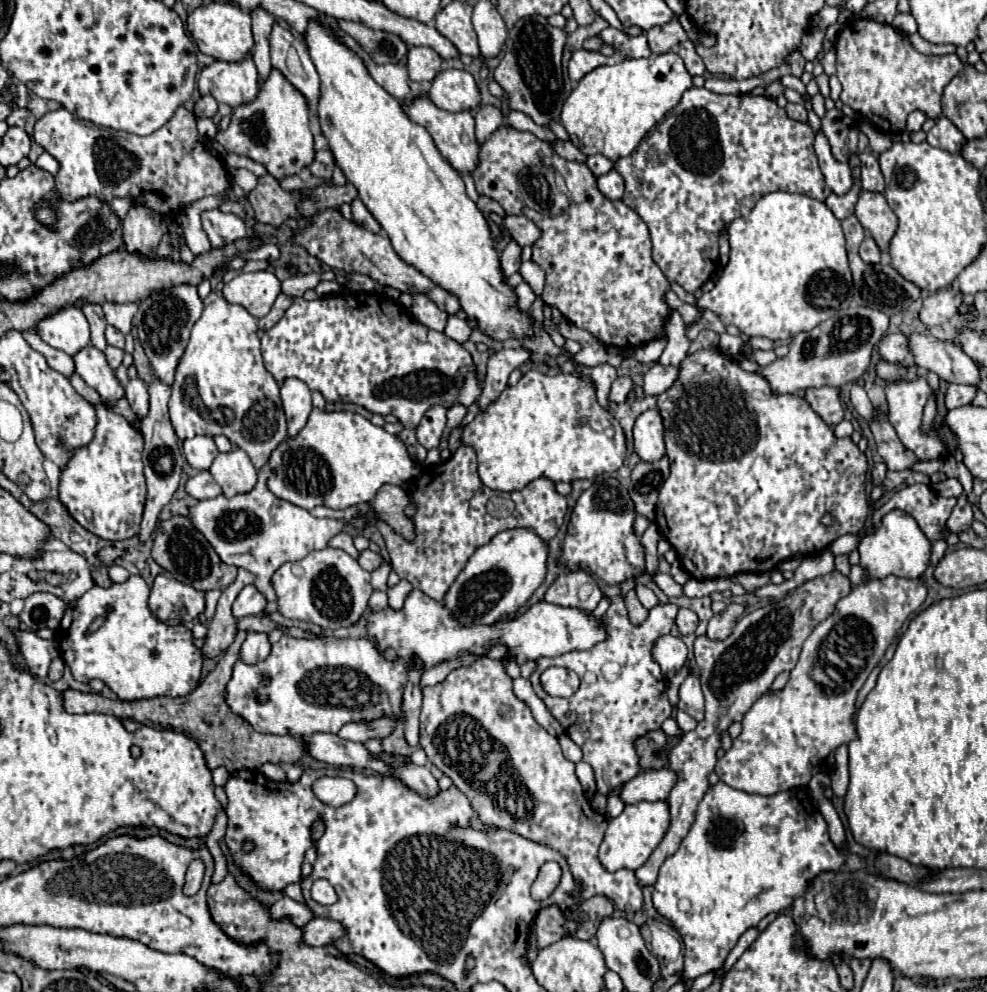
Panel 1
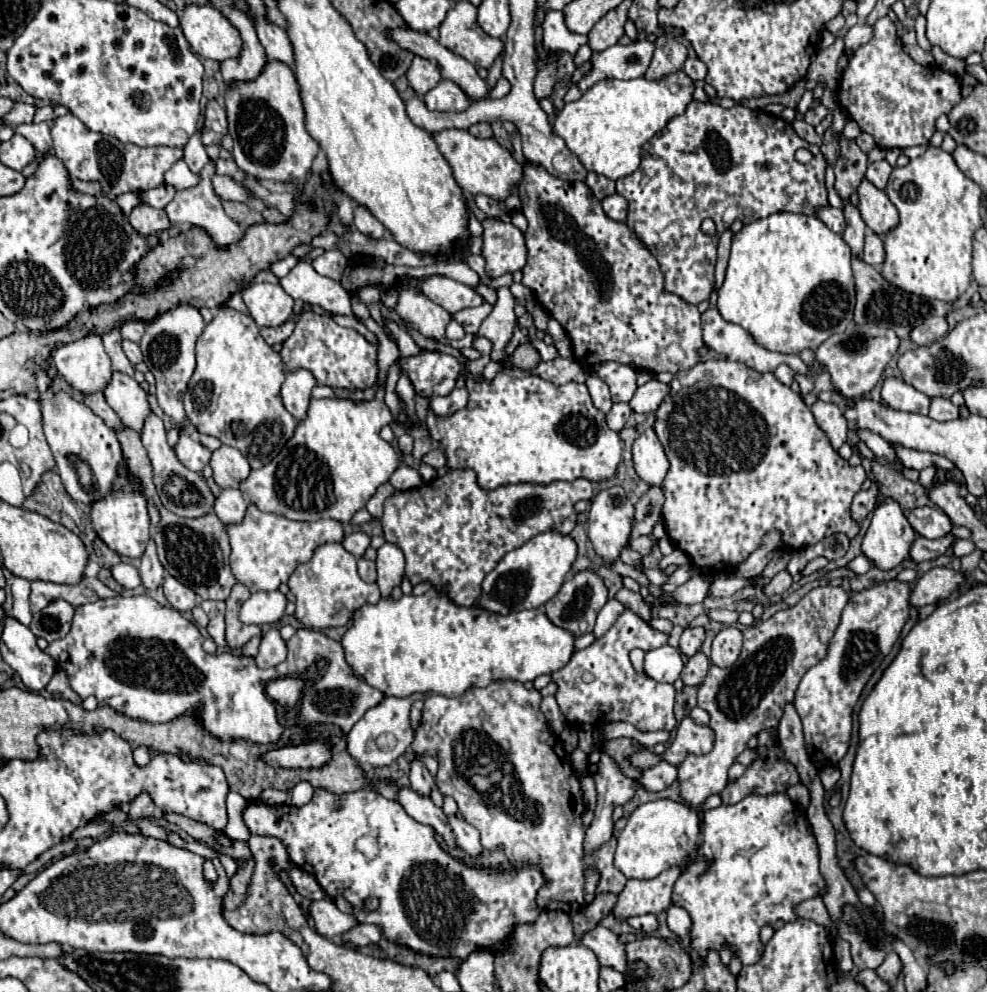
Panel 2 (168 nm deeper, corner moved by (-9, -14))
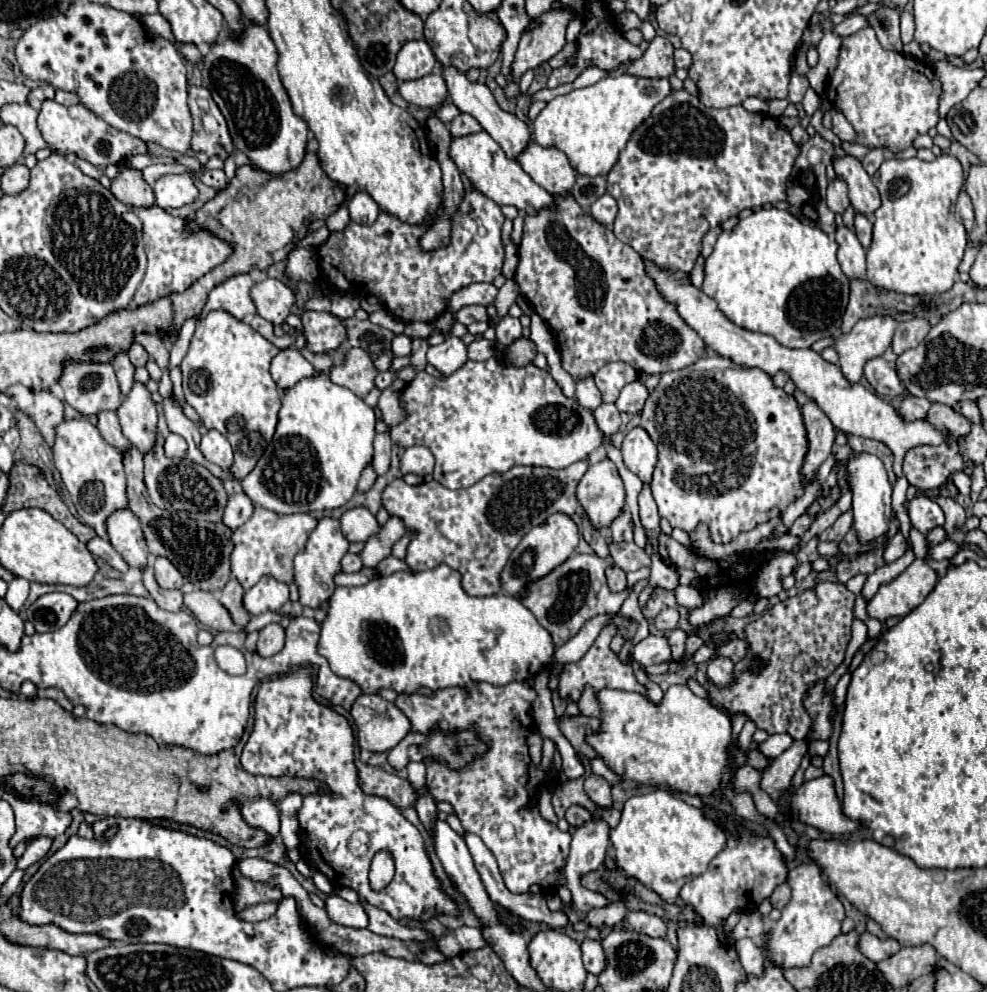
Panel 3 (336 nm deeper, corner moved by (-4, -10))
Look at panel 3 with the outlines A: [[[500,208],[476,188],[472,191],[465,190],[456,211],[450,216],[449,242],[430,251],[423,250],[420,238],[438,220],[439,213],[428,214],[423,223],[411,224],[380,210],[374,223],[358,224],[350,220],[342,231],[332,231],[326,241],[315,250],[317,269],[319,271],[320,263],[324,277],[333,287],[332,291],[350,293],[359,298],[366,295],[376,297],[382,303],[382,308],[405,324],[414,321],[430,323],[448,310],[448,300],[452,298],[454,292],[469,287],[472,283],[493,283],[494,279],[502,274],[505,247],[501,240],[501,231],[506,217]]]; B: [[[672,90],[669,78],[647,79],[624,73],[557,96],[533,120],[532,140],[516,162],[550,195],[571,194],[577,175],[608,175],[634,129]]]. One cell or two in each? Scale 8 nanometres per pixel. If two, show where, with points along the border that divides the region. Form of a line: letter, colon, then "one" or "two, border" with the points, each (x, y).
A: one
B: two, border (532, 140), (541, 146), (553, 146), (558, 149), (577, 174)

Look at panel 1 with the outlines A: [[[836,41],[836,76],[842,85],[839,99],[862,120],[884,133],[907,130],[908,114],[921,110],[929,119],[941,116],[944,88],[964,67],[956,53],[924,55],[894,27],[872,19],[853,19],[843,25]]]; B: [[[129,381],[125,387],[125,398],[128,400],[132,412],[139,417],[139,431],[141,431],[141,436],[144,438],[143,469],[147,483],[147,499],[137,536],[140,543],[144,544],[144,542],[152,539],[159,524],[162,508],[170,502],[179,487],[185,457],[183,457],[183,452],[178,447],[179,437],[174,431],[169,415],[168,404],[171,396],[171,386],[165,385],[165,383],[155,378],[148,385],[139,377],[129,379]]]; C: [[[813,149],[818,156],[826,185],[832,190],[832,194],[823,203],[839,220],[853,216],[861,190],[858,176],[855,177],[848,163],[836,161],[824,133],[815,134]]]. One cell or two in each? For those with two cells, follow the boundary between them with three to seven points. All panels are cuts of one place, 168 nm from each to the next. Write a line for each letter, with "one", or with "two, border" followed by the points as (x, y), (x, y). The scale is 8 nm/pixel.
A: one
B: two, border (147, 385), (148, 411), (143, 417), (139, 418)
C: two, border (854, 176), (852, 185), (845, 193), (841, 195), (832, 193)

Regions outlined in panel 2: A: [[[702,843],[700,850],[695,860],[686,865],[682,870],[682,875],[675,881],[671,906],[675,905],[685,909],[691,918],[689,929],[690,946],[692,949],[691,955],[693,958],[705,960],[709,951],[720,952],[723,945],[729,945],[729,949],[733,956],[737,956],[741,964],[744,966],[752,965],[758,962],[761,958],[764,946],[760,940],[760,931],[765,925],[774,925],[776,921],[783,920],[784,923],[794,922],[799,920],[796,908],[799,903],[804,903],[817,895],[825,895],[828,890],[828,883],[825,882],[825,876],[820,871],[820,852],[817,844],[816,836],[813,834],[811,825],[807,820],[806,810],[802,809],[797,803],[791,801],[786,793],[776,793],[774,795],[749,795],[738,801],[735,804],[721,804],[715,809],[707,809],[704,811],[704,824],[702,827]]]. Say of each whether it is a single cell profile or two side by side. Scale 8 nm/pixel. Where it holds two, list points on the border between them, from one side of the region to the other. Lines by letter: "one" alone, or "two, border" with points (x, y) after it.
A: one

